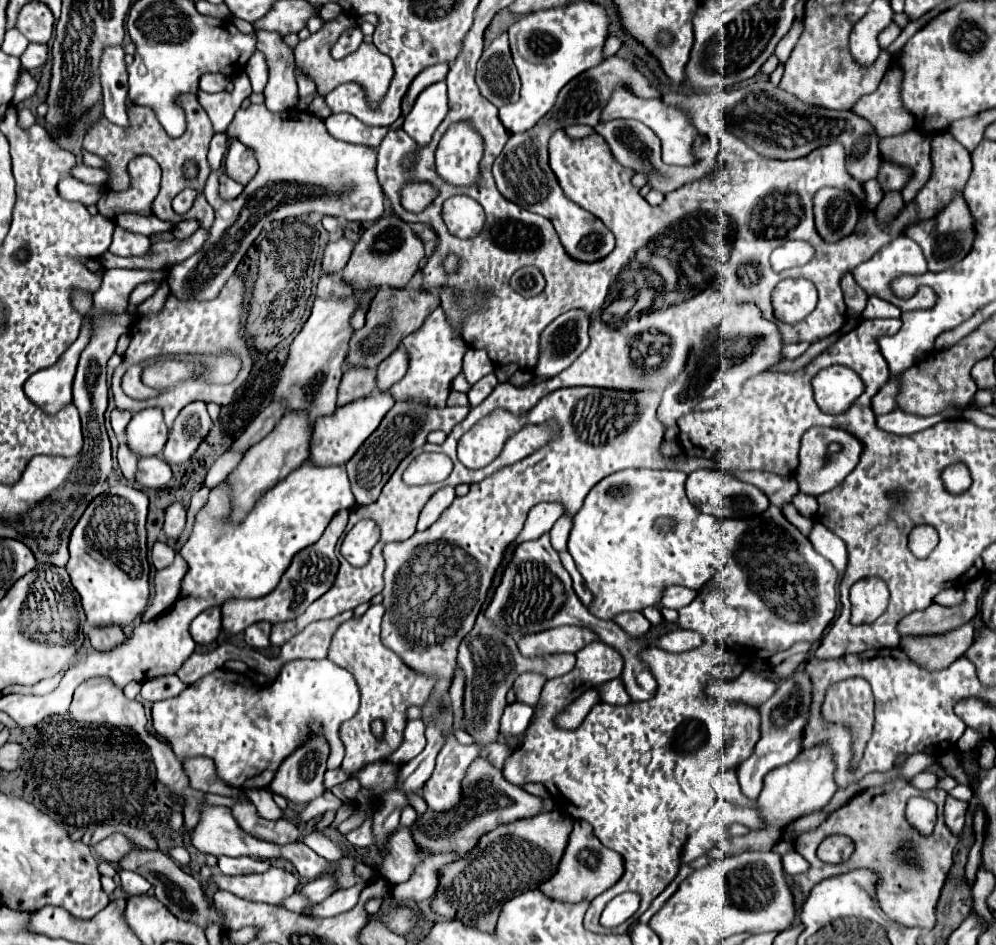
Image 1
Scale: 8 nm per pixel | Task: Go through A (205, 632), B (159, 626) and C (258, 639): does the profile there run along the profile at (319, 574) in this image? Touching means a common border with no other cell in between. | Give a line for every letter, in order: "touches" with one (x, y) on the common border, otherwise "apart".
A: touches (221, 618)
B: touches (285, 570)
C: touches (257, 622)

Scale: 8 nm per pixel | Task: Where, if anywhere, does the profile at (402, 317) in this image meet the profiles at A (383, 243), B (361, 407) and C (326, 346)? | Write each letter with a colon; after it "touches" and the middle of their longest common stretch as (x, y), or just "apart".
A: touches (395, 288)
B: apart
C: touches (348, 349)

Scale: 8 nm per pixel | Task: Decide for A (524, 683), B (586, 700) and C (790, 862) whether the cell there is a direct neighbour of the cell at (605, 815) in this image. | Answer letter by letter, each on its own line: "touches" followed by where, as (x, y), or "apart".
A: touches (540, 694)
B: touches (570, 704)
C: apart

